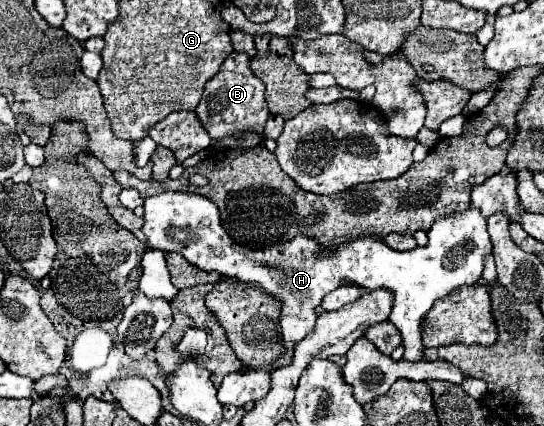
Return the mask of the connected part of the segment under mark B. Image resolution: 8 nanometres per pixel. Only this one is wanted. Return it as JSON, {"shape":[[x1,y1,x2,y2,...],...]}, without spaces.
{"shape":[[232,52,224,60,220,72,210,82,206,82,202,100,194,112,200,120,200,124,210,134,210,138,214,138,214,140,222,140,226,136,242,136,246,132,254,132,260,138,264,136,264,126,268,120,268,108,266,108,266,100,264,100,264,84,262,84,262,80,258,80,252,74,248,54]]}

